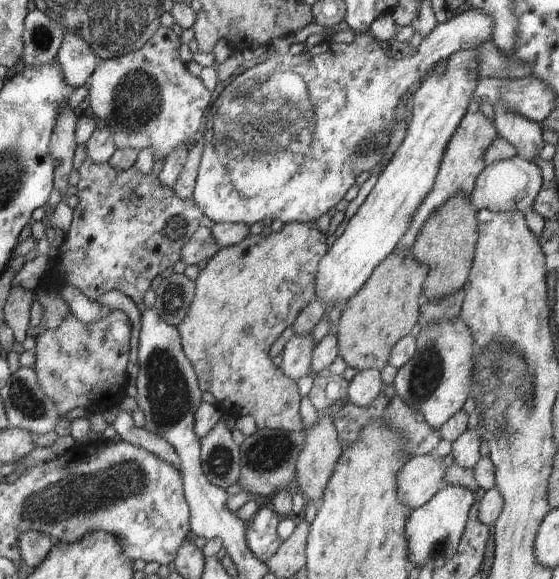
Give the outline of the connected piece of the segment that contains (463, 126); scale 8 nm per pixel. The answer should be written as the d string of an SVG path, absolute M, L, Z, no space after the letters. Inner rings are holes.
M469 109L461 119L459 126L453 133L451 140L447 143L439 172L437 173L435 184L431 192L425 197L421 206L415 211L412 222L409 225L405 236L400 240L397 249L407 249L410 253L423 223L429 218L429 215L436 211L450 196L456 192L463 191L468 197L474 189L477 177L485 168L485 153L491 146L491 143L498 137L496 128L492 120L483 115L479 109Z

